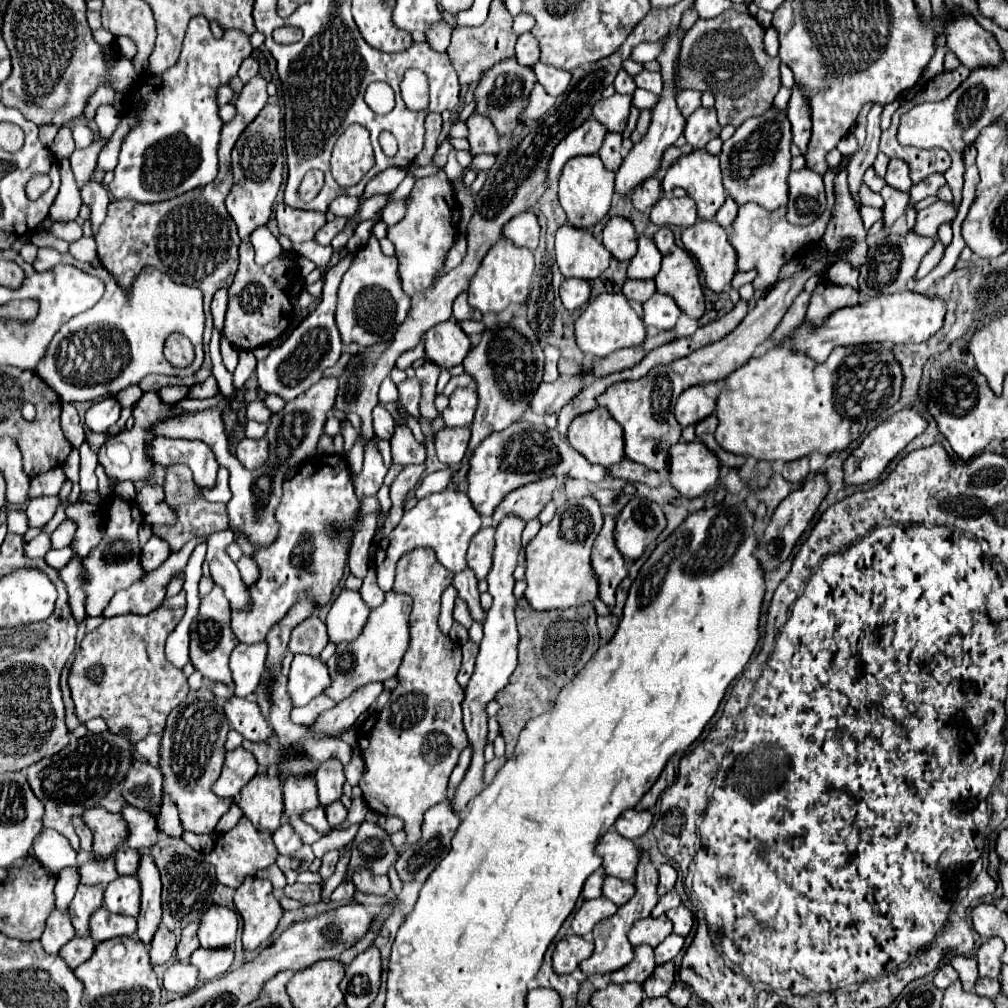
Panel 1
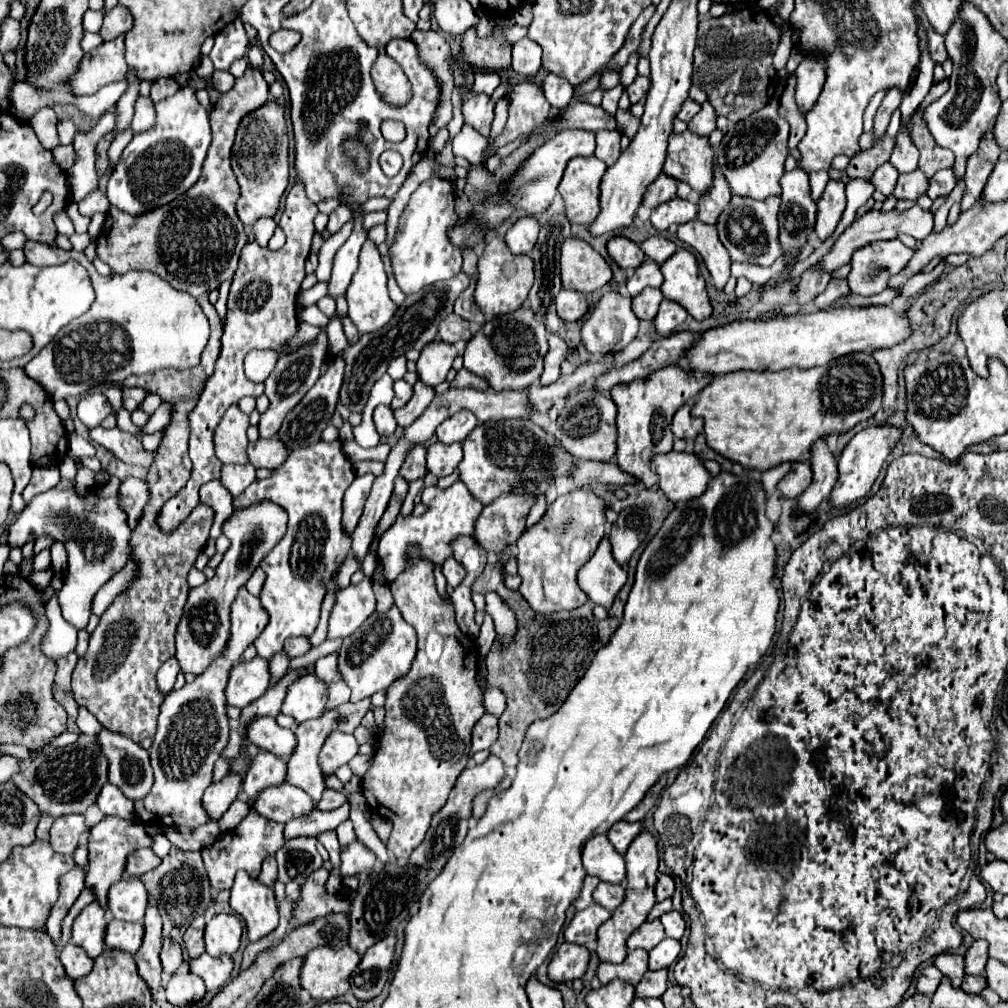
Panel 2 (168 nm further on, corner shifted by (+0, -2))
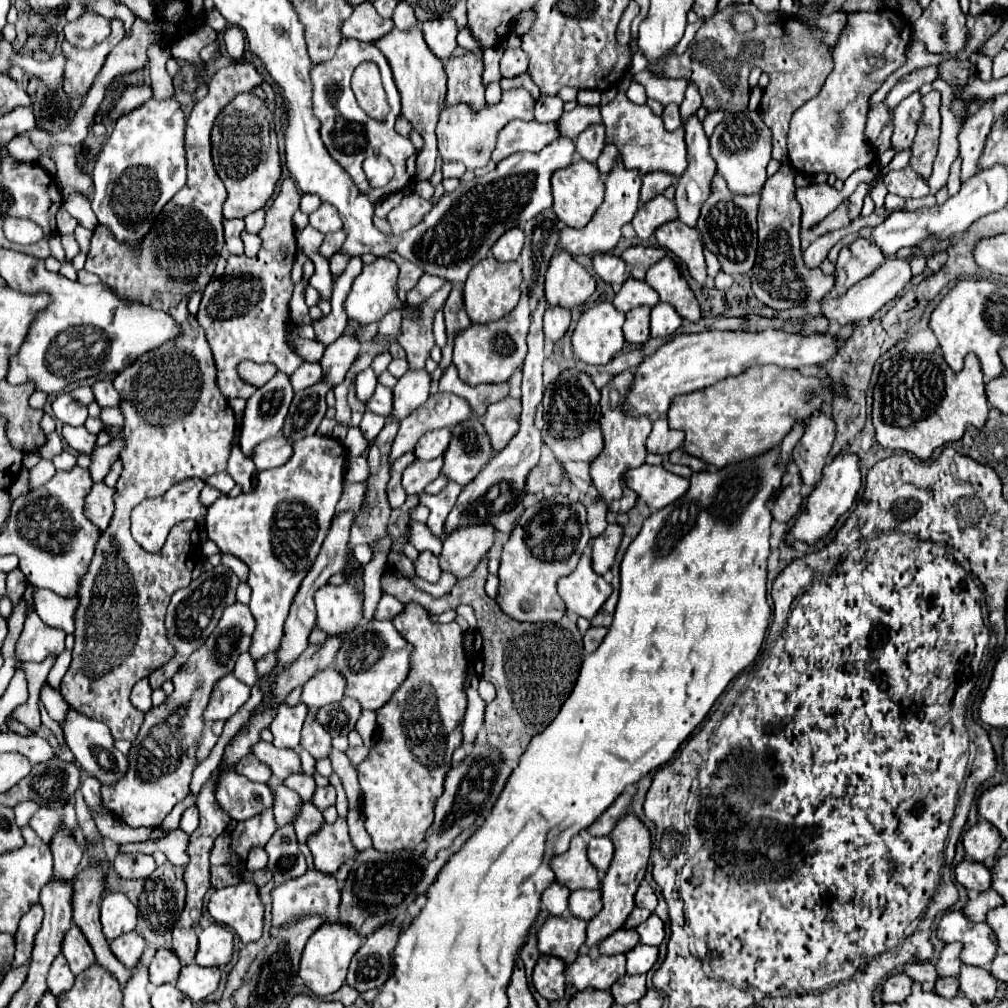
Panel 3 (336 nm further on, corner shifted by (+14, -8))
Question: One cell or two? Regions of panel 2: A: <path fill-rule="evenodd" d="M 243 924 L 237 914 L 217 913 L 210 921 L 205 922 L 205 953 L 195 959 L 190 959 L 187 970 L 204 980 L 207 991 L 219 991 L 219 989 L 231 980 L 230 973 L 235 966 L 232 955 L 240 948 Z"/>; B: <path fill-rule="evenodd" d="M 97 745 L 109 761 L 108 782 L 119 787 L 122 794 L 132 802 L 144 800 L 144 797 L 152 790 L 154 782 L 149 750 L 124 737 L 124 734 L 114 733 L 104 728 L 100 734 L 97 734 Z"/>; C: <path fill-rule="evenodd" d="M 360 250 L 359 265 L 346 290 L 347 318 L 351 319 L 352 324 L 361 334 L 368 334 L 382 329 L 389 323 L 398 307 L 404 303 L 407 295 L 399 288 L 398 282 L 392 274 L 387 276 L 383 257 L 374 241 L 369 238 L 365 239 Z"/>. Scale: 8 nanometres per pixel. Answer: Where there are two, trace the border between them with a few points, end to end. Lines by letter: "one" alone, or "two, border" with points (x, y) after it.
A: two, border (205, 952), (211, 956), (224, 954), (231, 956)
B: one
C: two, border (387, 276), (385, 284), (387, 293), (398, 306)

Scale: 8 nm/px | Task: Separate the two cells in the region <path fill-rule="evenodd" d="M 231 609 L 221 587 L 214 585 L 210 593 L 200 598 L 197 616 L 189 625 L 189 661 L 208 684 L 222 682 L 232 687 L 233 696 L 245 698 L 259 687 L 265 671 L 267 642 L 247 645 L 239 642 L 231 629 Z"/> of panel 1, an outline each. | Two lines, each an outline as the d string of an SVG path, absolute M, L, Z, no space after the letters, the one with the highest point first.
M214 585L210 593L200 598L197 616L189 625L189 661L196 668L195 671L201 673L204 682L210 681L208 684L222 682L229 687L233 686L229 659L233 649L239 644L239 639L231 629L231 614L224 591L218 585Z
M266 641L252 645L239 642L237 647L233 649L229 659L233 696L245 698L256 691L265 671L267 651Z

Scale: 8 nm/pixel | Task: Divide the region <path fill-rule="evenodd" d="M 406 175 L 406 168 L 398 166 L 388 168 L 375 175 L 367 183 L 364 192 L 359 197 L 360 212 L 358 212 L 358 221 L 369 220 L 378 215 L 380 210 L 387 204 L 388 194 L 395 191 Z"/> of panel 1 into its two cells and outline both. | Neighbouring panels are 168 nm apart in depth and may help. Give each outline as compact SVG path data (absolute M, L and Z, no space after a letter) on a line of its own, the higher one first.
M398 166L381 171L367 183L364 192L359 197L359 204L367 202L367 199L372 197L392 193L400 185L400 182L405 179L406 175L406 168Z
M387 194L375 196L367 199L367 202L360 205L360 212L358 212L358 221L369 220L373 216L378 215L380 210L387 204Z

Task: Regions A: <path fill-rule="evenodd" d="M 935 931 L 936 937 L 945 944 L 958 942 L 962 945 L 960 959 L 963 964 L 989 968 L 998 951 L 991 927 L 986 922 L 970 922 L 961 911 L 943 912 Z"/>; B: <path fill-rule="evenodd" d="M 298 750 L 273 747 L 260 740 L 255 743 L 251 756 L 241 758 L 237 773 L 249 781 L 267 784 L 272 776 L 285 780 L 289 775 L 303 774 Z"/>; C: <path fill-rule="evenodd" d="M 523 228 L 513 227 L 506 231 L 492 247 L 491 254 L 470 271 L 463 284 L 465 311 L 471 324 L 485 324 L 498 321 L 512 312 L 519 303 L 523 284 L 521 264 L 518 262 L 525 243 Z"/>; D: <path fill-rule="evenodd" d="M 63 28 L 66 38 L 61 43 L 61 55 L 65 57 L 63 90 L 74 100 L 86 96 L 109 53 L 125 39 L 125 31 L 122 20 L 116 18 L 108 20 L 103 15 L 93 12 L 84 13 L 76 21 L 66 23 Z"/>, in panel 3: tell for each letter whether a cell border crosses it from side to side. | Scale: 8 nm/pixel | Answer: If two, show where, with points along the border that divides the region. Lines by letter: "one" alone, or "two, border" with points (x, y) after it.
A: one
B: two, border (252, 755), (263, 762), (273, 775)
C: two, border (490, 254), (500, 261), (517, 261)
D: two, border (110, 20), (109, 33), (91, 47), (73, 46), (64, 40)

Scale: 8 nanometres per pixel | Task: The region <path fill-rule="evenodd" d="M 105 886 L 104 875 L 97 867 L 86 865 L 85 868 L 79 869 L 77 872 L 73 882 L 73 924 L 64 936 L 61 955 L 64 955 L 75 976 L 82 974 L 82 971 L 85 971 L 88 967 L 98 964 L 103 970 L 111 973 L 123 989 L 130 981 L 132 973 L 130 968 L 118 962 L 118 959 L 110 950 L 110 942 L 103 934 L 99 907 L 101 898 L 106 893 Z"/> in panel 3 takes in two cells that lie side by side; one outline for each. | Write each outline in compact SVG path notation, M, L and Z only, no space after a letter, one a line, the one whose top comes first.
M86 865L85 868L79 869L73 882L73 924L77 925L87 939L87 943L92 947L94 956L96 958L95 964L100 965L103 970L111 973L112 977L115 977L119 986L123 989L127 985L132 976L130 968L124 966L110 950L110 942L103 934L103 928L100 921L100 902L106 893L105 879L103 873L93 866Z
M72 924L72 927L64 936L61 955L64 955L75 976L82 974L82 971L96 962L92 947L75 924Z

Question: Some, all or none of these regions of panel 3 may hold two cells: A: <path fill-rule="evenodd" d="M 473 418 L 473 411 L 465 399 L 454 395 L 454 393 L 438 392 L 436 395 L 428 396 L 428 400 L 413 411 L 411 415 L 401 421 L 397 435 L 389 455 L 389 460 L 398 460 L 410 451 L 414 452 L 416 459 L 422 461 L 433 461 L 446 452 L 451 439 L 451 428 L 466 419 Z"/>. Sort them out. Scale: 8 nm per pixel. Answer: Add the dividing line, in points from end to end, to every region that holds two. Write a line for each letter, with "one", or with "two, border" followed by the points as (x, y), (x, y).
A: two, border (450, 428), (442, 427), (427, 431), (415, 443), (413, 450)

